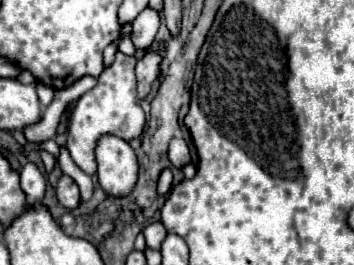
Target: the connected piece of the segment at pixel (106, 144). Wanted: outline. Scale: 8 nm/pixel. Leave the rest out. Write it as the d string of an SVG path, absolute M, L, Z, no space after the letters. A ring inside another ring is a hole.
M102 136L96 146L98 182L112 198L128 196L138 182L138 160L130 144L116 136Z

